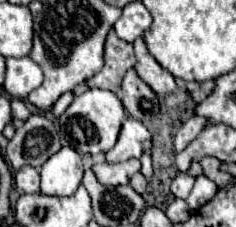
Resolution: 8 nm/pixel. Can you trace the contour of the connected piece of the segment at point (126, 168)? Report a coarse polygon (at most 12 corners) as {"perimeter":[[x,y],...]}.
{"perimeter":[[138,160],[120,164],[96,162],[92,172],[100,184],[128,184],[140,172]]}

